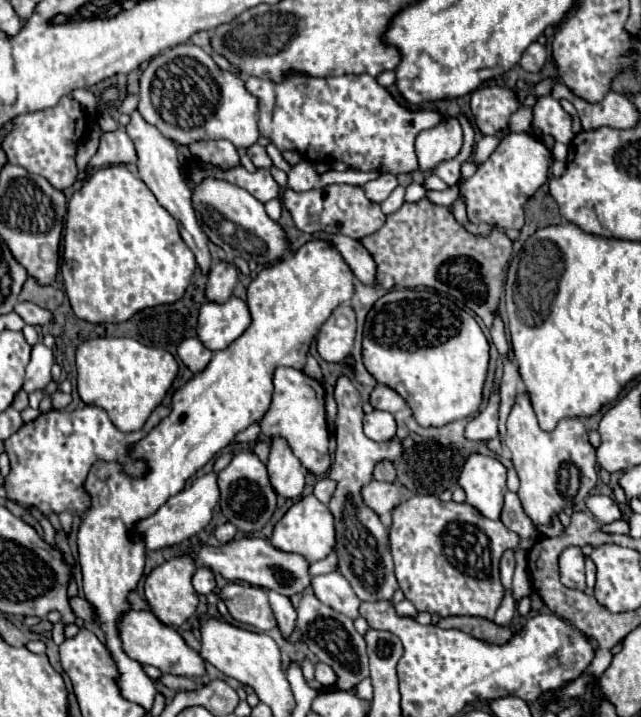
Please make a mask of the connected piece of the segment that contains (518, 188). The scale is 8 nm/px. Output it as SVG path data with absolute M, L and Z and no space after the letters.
M527 133L507 135L491 157L479 165L477 173L461 185L461 197L467 203L467 217L471 223L489 223L501 229L521 229L523 205L547 181L551 153L543 141Z

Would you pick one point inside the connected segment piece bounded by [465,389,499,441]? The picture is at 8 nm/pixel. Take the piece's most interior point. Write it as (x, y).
(483, 426)

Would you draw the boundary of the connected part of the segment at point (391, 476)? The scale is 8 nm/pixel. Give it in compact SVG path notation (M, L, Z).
M379 461L373 469L373 479L377 481L385 481L385 483L395 483L397 481L397 475L395 475L395 467L391 461Z

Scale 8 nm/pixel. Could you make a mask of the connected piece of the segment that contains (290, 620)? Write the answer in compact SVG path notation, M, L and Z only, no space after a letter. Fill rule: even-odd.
M270 590L268 592L269 605L273 609L273 615L277 619L277 625L279 625L279 631L283 637L287 637L293 629L295 629L295 619L297 619L297 611L295 607L291 605L289 597L281 595L276 591Z

